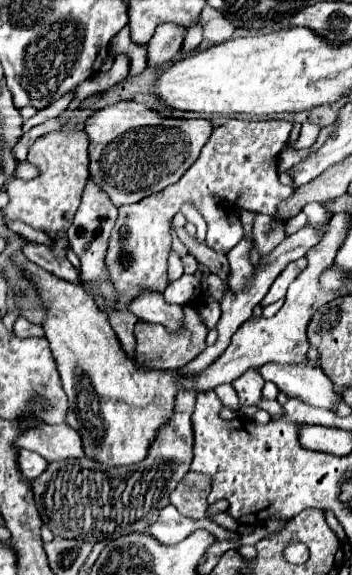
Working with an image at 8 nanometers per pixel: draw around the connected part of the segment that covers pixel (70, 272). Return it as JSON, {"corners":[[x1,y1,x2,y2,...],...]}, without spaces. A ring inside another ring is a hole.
{"corners":[[60,235,54,239,54,249,48,249,46,245,38,245,38,243,28,243,24,247,24,255,36,263,38,267,46,269,48,273,66,279,70,283,80,283,80,271,66,259,66,247,68,247,68,239,66,235]]}

